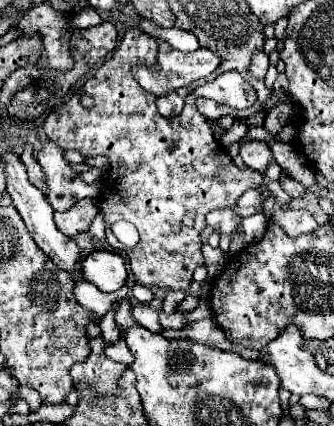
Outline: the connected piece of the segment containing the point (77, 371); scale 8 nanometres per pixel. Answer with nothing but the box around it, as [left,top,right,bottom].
[70,336,130,396]

